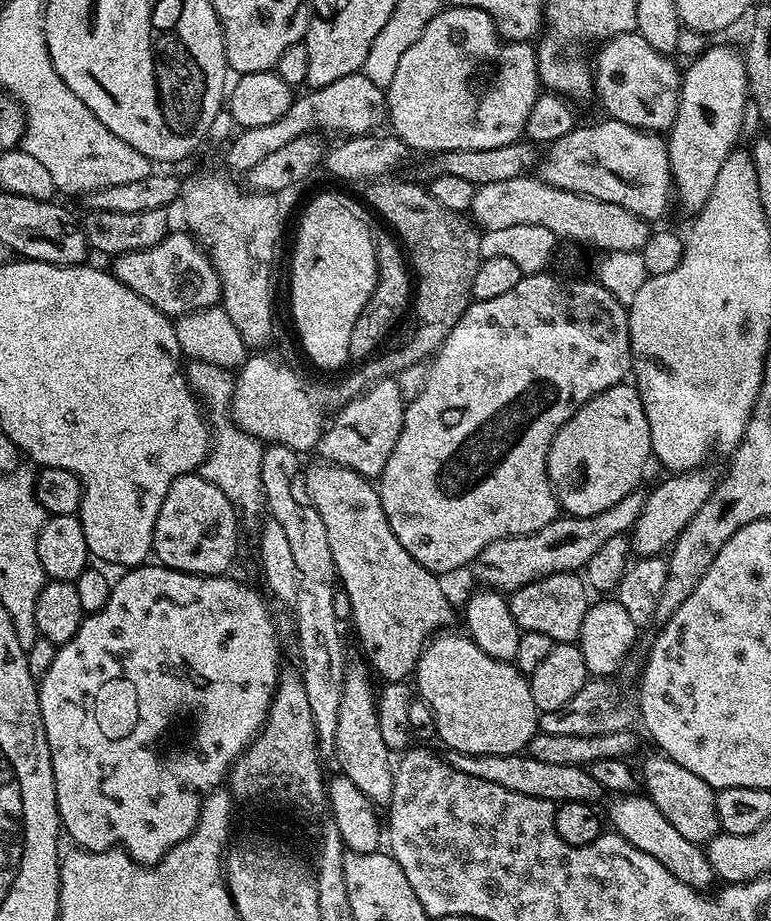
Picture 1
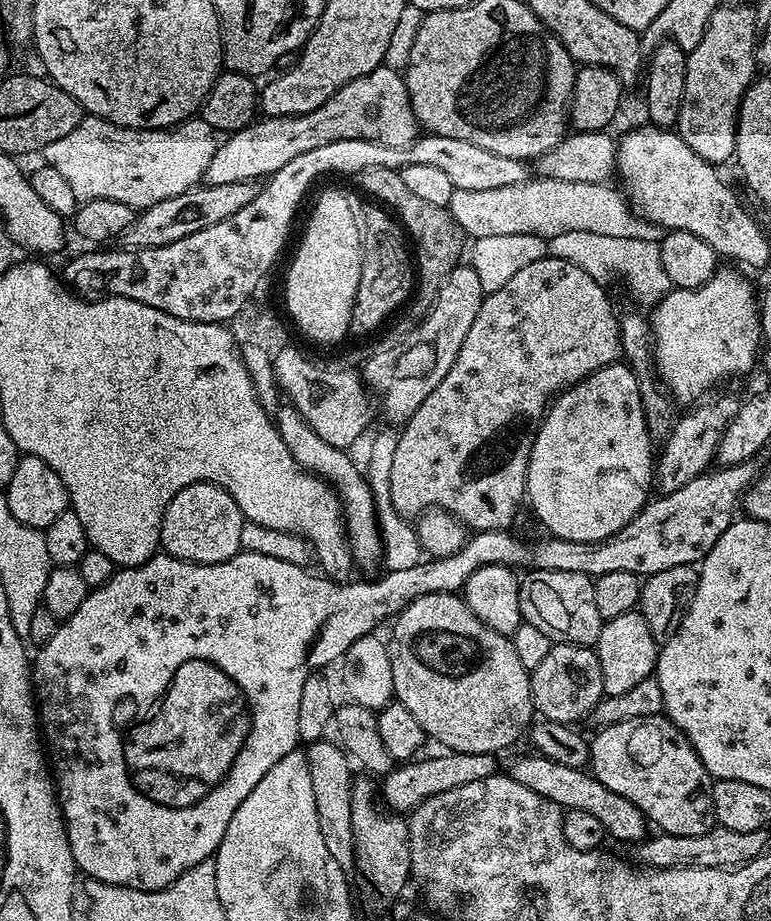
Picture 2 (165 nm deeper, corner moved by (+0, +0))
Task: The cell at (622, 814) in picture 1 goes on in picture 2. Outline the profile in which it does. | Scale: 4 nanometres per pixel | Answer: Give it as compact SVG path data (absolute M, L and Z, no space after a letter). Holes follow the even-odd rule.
M539 754L520 756L513 762L510 775L516 782L522 783L527 789L532 790L542 797L558 805L562 810L578 809L589 811L601 822L605 833L616 840L625 840L629 846L645 839L650 832L650 821L647 816L634 806L634 802L626 802L622 794L614 794L598 782L589 771L574 766L558 766L558 762L550 762L550 758Z

